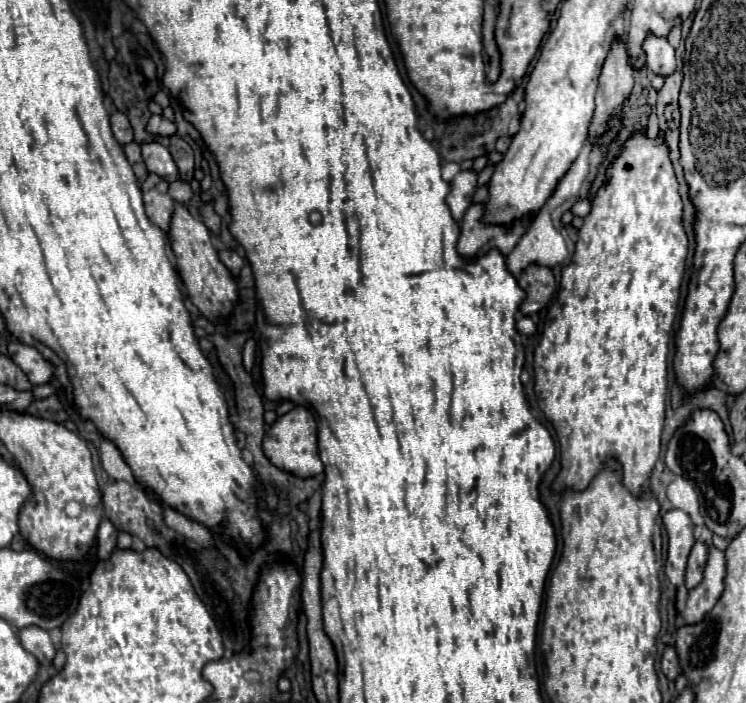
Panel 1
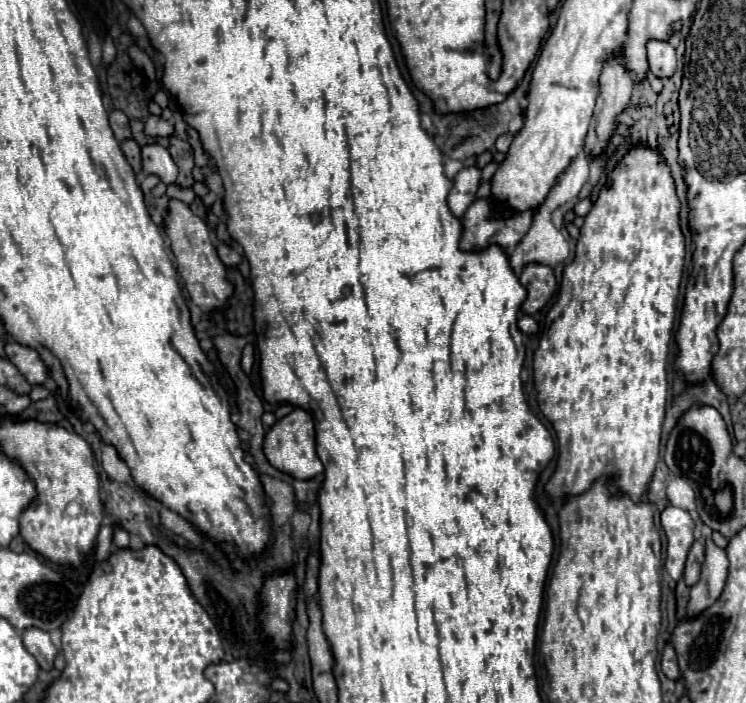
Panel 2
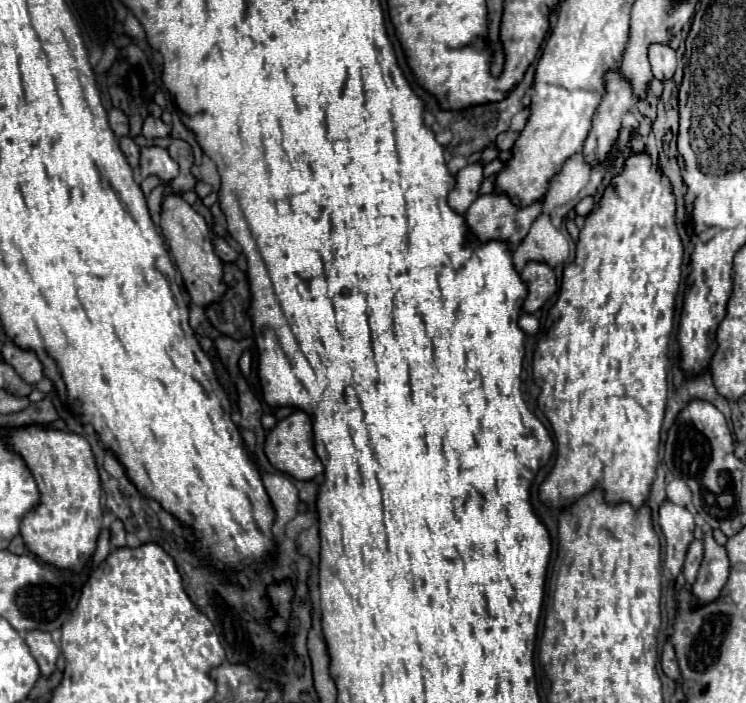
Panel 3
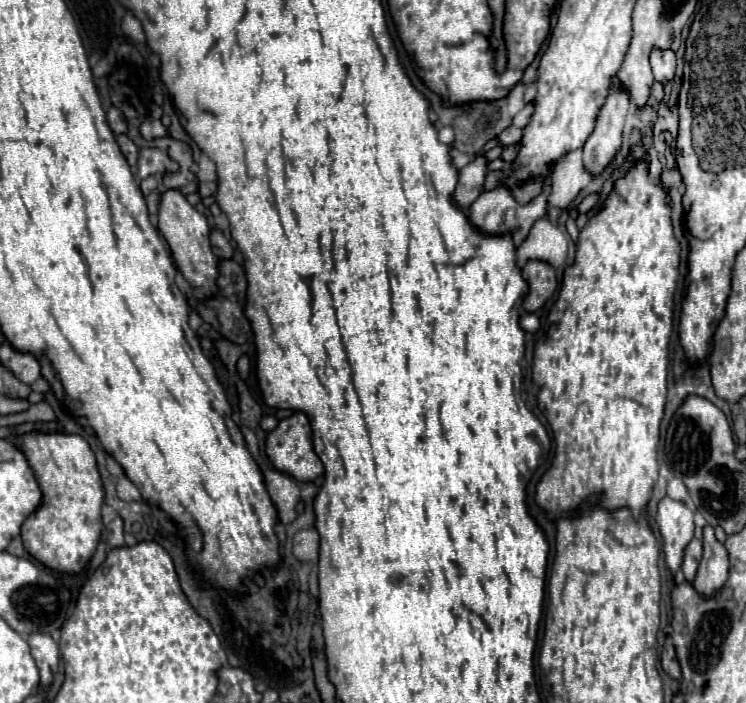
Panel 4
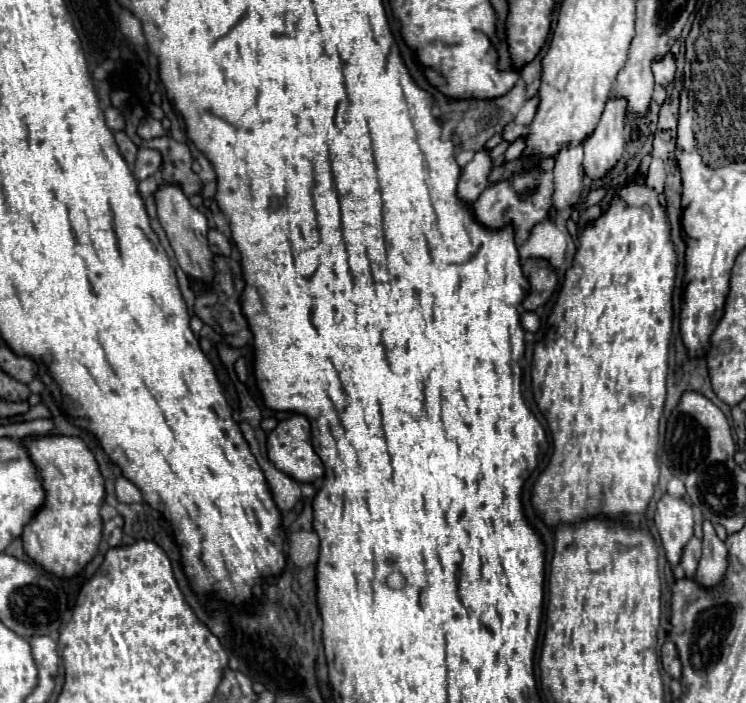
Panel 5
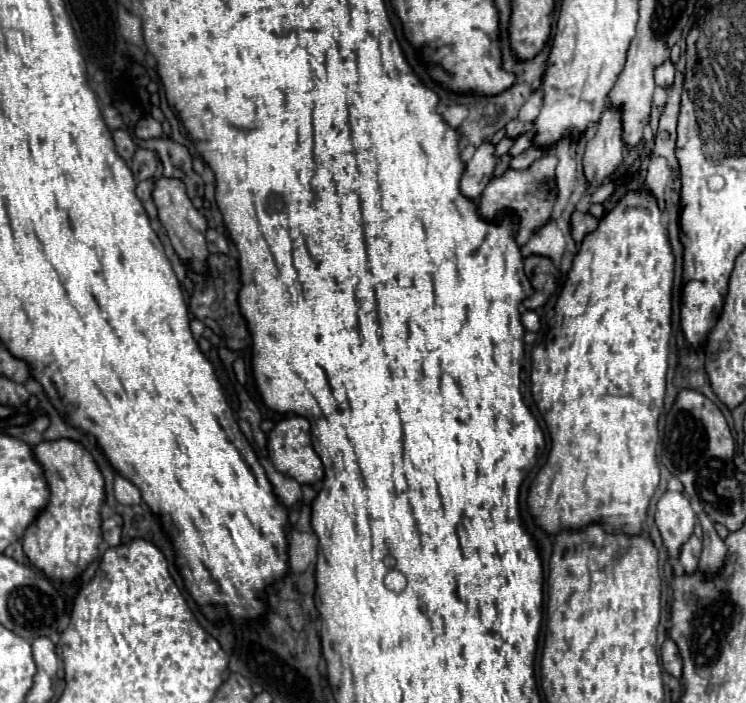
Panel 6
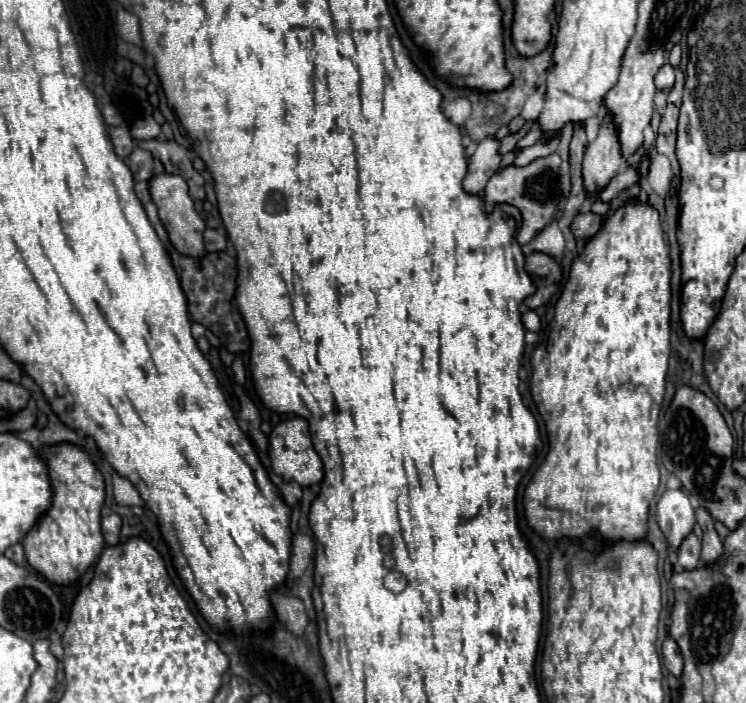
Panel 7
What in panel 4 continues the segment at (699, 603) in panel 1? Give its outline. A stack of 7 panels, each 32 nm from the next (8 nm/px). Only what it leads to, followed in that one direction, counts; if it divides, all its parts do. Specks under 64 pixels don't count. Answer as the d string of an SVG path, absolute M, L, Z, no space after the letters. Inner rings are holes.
M704 526L704 556L700 560L694 588L704 596L712 596L728 578L728 552L722 542L716 540L714 528Z

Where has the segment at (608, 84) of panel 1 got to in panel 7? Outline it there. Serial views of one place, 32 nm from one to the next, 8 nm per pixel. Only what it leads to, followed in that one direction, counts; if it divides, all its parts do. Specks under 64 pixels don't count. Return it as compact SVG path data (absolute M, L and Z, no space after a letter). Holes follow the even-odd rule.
M604 116L600 132L596 140L588 144L584 154L584 164L582 164L584 190L588 198L596 200L596 196L618 174L620 168L624 168L624 158L620 154L618 134L610 116Z

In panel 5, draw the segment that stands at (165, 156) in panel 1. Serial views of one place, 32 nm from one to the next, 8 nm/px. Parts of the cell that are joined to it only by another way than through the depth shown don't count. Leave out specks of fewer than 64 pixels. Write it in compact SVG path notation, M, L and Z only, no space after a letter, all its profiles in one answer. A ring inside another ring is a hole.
M150 148L138 150L136 164L134 164L134 176L138 180L154 176L160 168L162 168L162 154L158 150L150 150Z

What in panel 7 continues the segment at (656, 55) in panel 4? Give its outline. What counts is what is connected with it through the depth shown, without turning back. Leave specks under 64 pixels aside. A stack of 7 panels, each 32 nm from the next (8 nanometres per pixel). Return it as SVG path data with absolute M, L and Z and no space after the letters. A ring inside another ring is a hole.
M664 64L656 74L656 88L662 92L670 92L674 86L674 68L670 64Z

